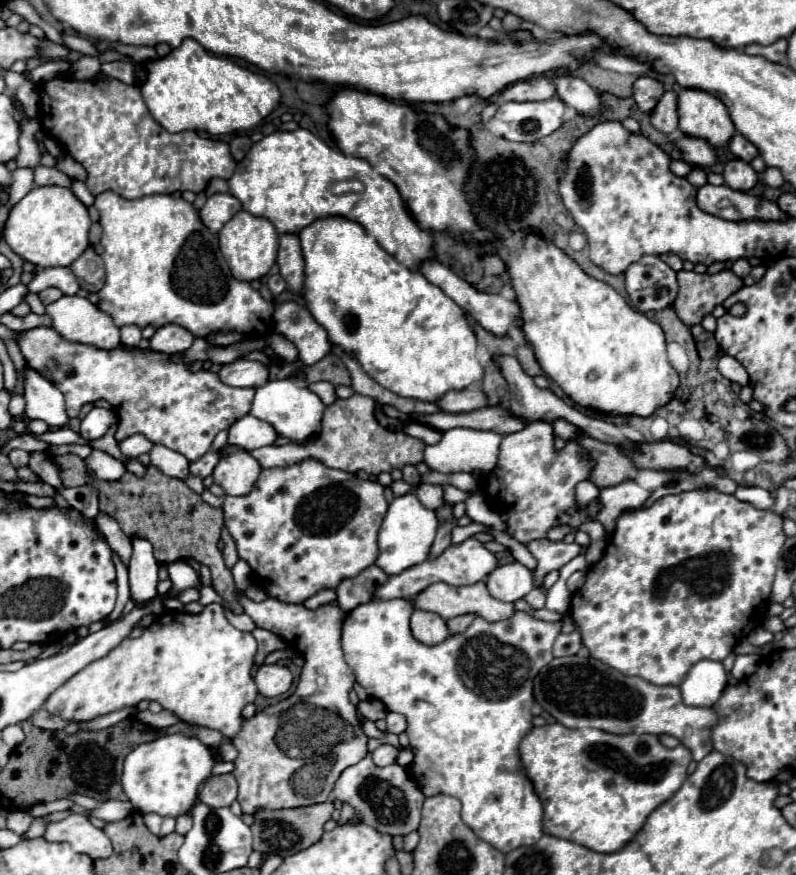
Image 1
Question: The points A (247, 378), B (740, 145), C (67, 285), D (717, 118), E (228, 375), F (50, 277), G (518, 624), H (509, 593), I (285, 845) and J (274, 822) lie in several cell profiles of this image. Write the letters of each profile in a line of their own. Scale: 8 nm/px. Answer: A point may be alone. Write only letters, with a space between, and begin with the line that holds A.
A E
B
C F
D
G
H
I J

